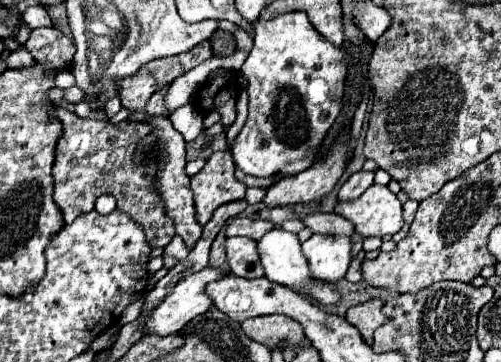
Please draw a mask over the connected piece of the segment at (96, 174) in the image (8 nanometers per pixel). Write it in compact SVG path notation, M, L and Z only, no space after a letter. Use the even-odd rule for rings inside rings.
M54 106L48 112L62 124L62 136L56 144L56 160L52 166L54 176L54 202L62 210L64 224L72 224L78 216L94 210L96 198L102 194L112 194L116 198L116 208L128 212L128 216L144 228L146 240L152 248L164 248L176 234L172 220L164 214L164 206L158 194L152 190L154 166L134 160L136 144L150 132L148 124L124 120L120 124L110 124L108 120L80 118L70 110Z

